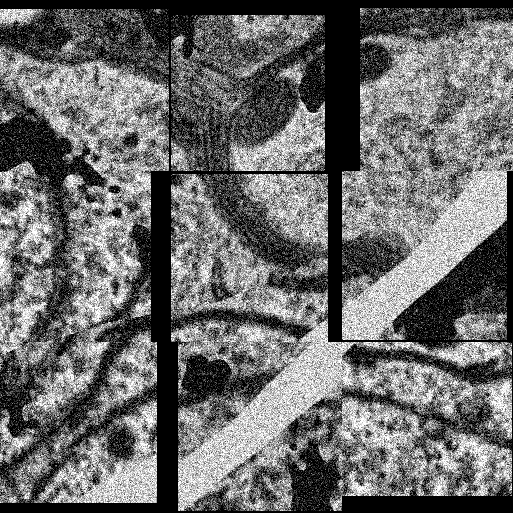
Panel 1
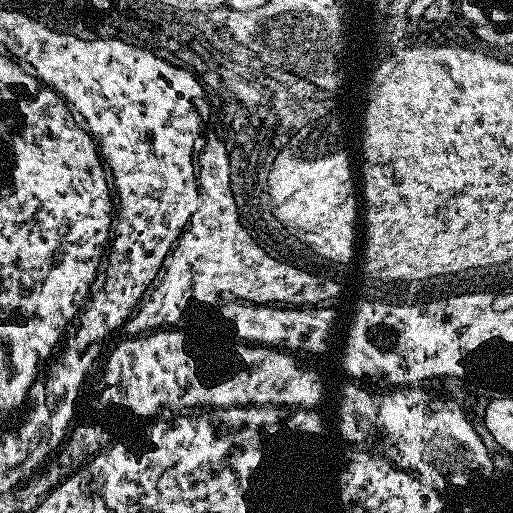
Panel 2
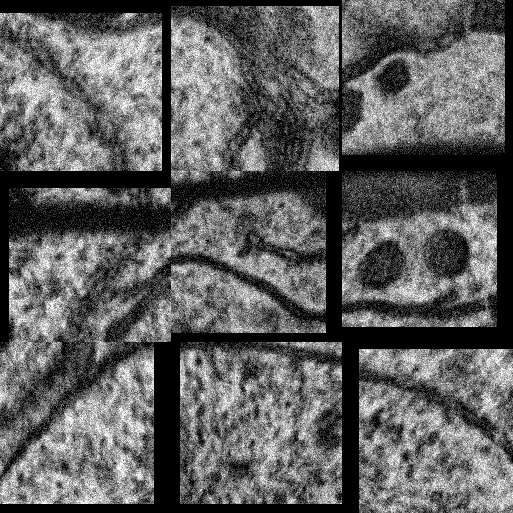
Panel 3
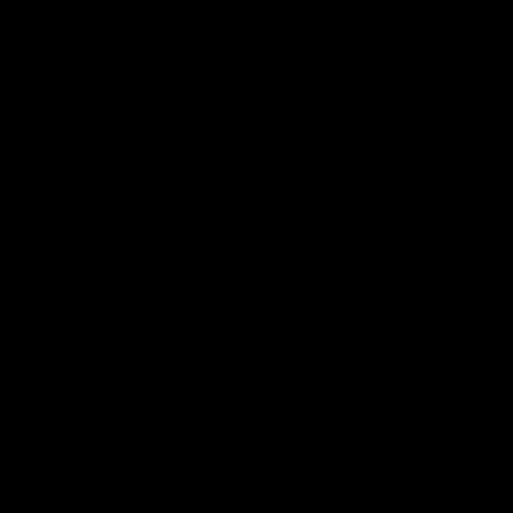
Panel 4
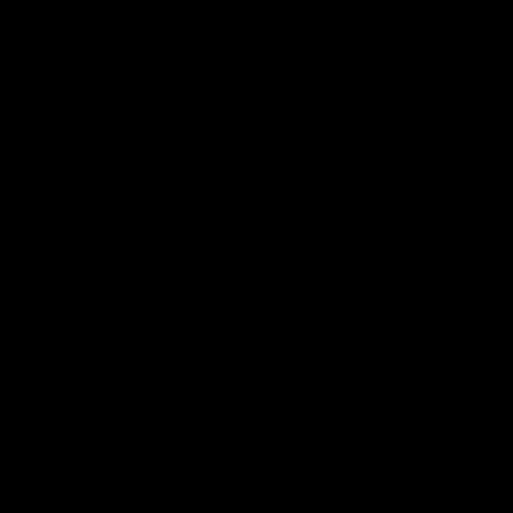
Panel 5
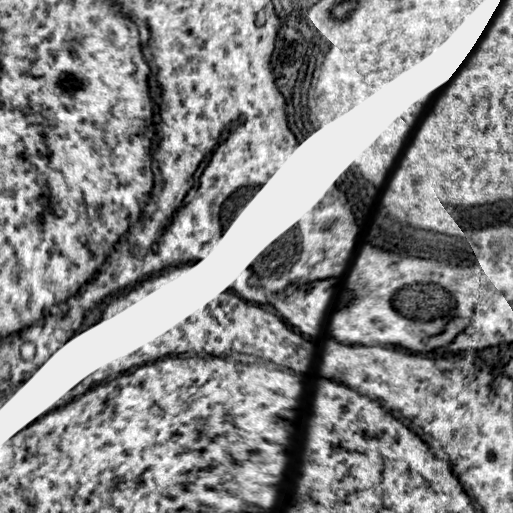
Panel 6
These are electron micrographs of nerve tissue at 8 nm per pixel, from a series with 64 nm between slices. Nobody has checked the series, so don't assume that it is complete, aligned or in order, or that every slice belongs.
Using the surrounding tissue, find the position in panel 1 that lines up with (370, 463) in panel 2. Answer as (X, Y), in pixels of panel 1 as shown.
(471, 439)

